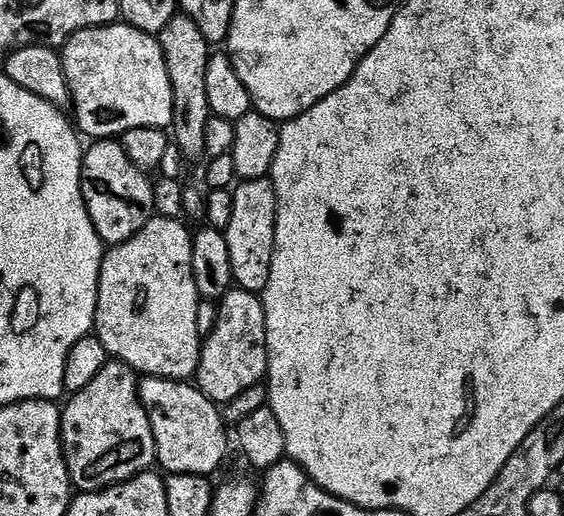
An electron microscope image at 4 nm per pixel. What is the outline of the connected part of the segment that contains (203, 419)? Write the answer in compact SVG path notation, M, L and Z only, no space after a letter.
M147 376L140 381L139 391L155 434L156 463L162 464L169 474L212 477L212 472L225 460L227 425L222 409L189 382Z

